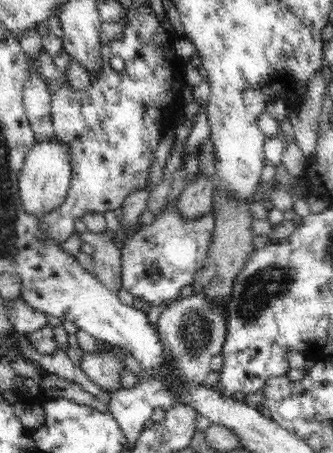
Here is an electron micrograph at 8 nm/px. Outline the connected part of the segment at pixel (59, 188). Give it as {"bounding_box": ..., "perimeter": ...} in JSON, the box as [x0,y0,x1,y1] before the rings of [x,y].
{"bounding_box":[18,137,70,218],"perimeter":[[[57,137],[35,142],[25,157],[18,183],[19,198],[26,213],[37,218],[60,207],[70,187],[70,171],[70,150],[66,150],[66,146]]]}

